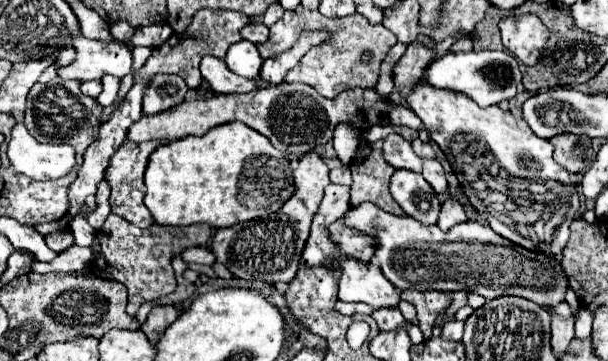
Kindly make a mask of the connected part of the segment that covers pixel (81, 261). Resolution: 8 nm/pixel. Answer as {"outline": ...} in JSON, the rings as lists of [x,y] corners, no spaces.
{"outline":[[[71,245],[69,249],[61,251],[53,261],[47,261],[47,263],[35,261],[31,269],[35,273],[51,273],[51,271],[57,271],[57,273],[75,273],[75,271],[85,269],[93,260],[93,257],[94,253],[90,248]]]}

